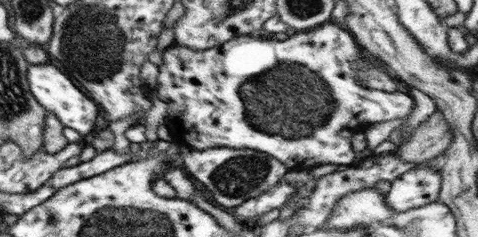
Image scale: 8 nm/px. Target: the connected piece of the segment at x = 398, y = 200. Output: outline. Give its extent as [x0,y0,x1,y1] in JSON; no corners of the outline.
[386,168,442,211]

